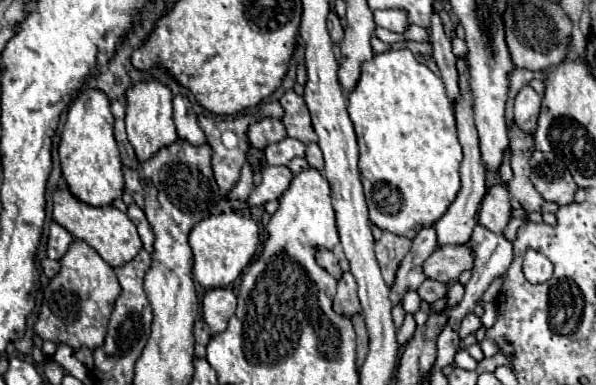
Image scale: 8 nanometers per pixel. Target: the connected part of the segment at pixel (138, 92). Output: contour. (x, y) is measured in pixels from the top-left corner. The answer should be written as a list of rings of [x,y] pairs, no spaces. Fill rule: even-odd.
[[[157,79],[137,81],[137,83],[131,83],[127,87],[127,93],[125,93],[125,125],[127,125],[129,143],[133,145],[139,163],[147,161],[151,155],[155,155],[155,151],[177,141],[171,99],[173,99],[171,89],[165,87],[163,83],[159,83]]]

